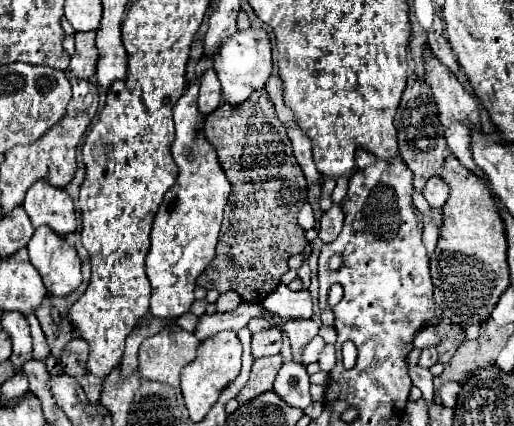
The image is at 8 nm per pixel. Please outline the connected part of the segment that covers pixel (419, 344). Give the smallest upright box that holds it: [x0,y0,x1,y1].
[414,328,438,348]

